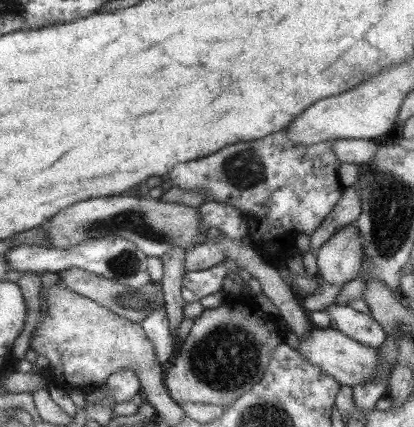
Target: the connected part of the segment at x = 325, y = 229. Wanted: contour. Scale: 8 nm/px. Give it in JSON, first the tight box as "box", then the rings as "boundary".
{"box":[308,186,361,252],"boundary":[[[357,186],[345,187],[341,199],[335,207],[327,214],[327,217],[317,226],[317,230],[311,234],[311,248],[308,251],[316,252],[323,243],[335,233],[337,227],[349,225],[357,221],[361,210],[361,198]]]}

